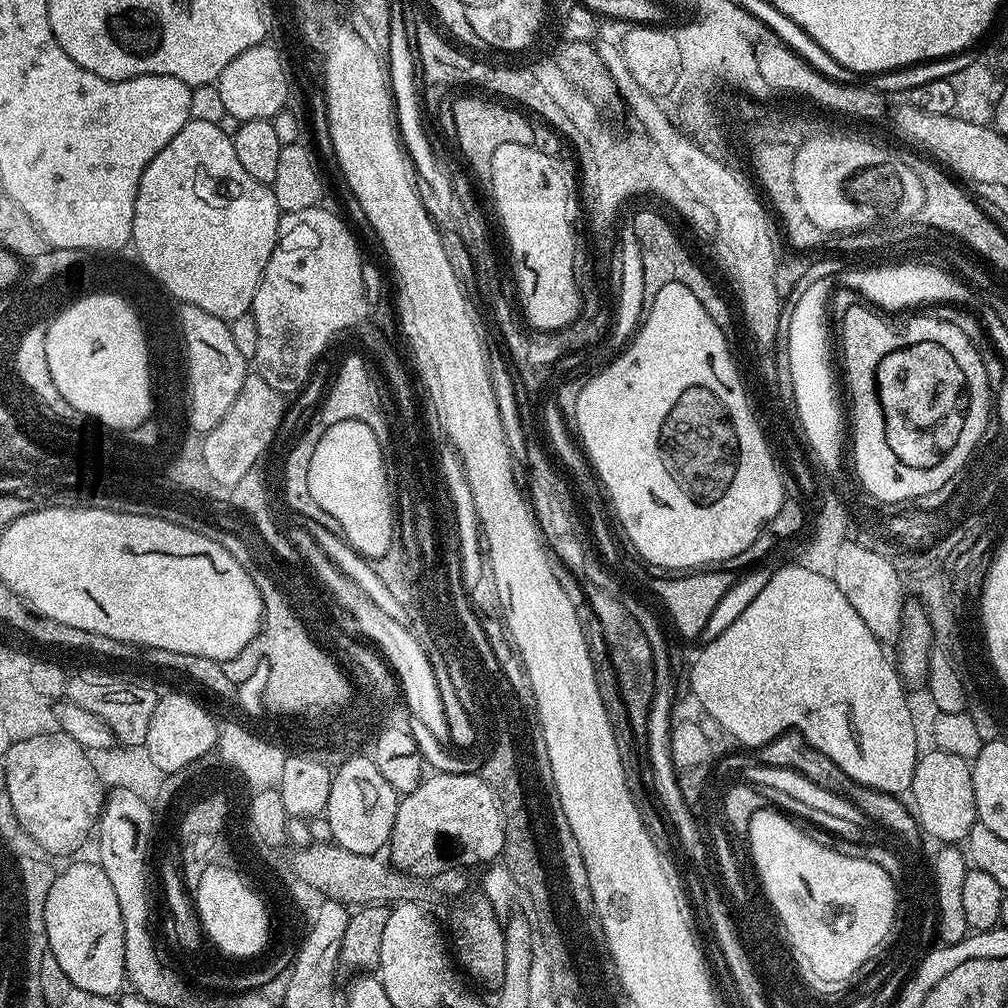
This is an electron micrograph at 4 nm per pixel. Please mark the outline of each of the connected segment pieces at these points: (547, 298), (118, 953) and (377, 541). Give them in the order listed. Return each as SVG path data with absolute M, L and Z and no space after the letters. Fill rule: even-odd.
M506 142L506 146L494 150L488 180L504 236L508 239L520 304L529 322L536 330L567 327L581 314L581 290L575 280L573 263L578 245L578 200L573 185L572 188L568 185L567 174L550 153L531 144L518 146L518 142Z
M99 863L72 864L65 872L61 871L51 888L51 899L48 900L49 949L54 954L60 969L82 990L90 990L90 994L115 997L120 987L125 987L124 971L124 931L122 930L122 910L118 906L118 898L114 894L114 886L110 886L110 878L100 869Z
M338 420L334 426L322 434L322 442L318 442L318 450L314 450L314 458L310 458L308 467L308 487L306 495L320 500L326 512L332 512L344 528L348 528L348 536L356 540L356 548L365 550L383 550L388 548L388 531L392 523L388 521L388 492L384 492L384 467L386 463L383 452L376 452L376 440L370 425L363 420Z

